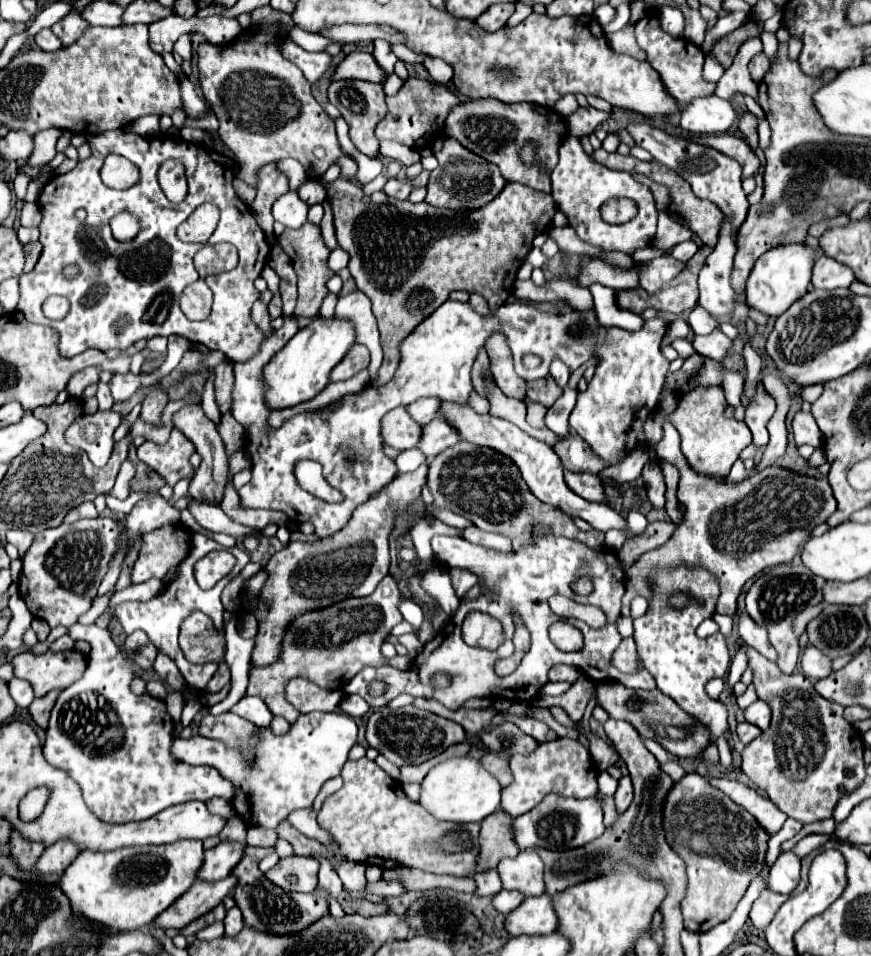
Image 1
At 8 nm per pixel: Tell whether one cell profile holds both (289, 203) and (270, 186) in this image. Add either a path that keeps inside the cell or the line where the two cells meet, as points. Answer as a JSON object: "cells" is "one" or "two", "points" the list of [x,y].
{"cells":"two","points":[[274,222],[272,208],[275,204],[275,201],[277,201],[277,199],[279,199],[281,195],[284,195],[285,193],[288,193],[290,191]]}

